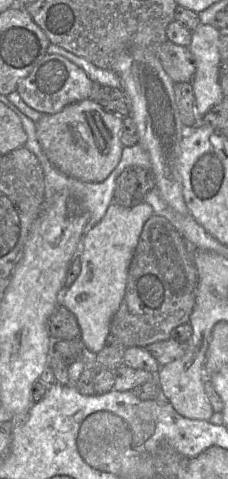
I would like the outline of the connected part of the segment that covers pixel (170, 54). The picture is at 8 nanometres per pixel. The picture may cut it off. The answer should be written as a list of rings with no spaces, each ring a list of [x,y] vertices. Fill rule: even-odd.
[[[166,40],[158,49],[157,56],[174,83],[192,81],[196,66],[189,47]]]

